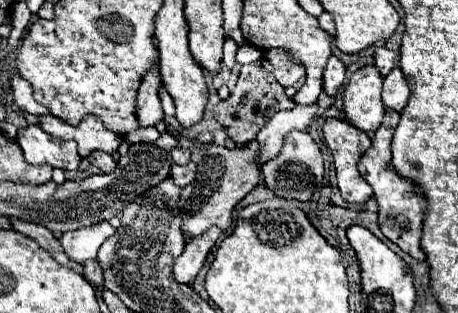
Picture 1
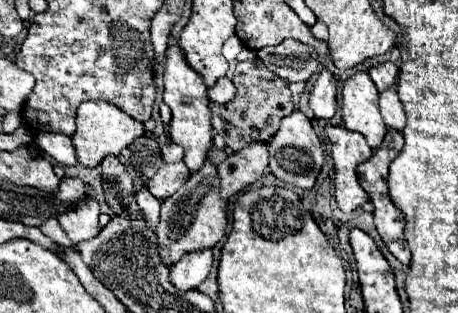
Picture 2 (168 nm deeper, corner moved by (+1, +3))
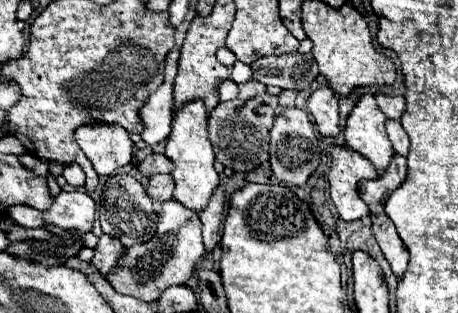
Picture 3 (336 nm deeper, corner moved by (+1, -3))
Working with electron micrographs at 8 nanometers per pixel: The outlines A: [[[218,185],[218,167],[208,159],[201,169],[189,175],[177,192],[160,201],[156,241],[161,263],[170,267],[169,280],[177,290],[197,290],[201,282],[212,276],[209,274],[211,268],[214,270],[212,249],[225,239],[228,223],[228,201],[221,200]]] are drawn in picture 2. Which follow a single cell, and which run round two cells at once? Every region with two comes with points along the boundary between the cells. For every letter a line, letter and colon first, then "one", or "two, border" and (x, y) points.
A: two, border (211, 249), (206, 248), (185, 253), (174, 264), (169, 266)

